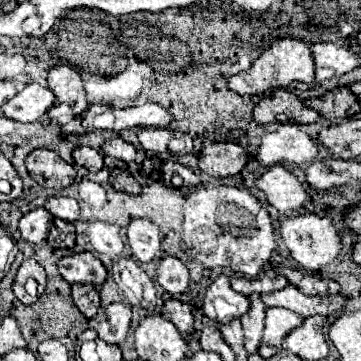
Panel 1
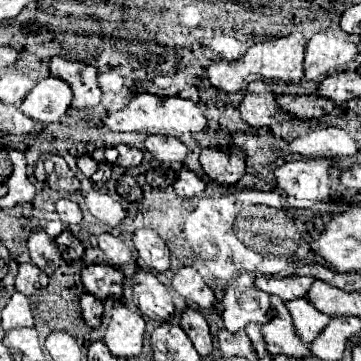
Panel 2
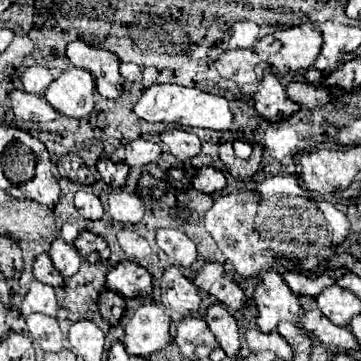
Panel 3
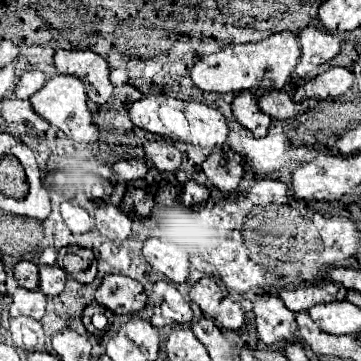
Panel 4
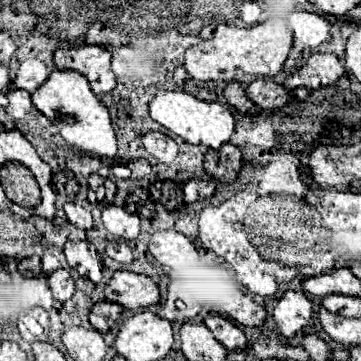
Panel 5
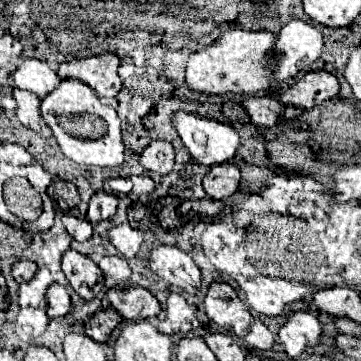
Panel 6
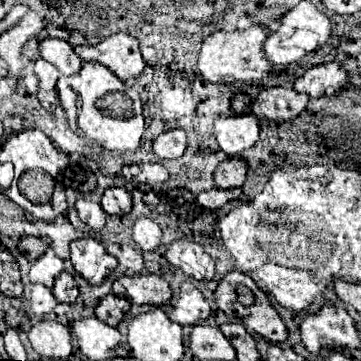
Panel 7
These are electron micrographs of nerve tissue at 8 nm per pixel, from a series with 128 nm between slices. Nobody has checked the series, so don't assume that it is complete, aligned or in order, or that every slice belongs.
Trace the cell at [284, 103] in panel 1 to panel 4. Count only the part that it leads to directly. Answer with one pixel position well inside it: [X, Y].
[245, 106]

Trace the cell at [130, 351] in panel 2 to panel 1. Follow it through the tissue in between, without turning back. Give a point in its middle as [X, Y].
[115, 326]

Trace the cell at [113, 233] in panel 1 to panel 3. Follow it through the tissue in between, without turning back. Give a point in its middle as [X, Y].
[134, 245]

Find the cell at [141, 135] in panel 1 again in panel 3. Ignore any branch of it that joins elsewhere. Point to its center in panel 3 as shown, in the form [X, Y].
[184, 144]

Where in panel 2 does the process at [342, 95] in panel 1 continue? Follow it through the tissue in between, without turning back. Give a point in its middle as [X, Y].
[306, 107]

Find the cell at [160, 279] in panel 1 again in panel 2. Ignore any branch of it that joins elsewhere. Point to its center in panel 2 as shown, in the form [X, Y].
[188, 282]

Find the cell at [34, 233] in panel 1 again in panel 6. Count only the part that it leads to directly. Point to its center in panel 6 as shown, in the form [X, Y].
[59, 302]

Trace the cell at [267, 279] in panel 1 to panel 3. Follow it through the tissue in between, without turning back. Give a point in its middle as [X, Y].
[300, 284]

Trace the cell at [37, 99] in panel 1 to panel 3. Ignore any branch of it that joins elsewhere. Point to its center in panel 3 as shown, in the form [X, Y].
[72, 94]

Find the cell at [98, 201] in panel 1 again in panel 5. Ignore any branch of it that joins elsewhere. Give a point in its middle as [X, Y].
[126, 227]

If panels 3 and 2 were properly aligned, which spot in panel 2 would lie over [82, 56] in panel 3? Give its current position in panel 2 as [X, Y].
[66, 64]

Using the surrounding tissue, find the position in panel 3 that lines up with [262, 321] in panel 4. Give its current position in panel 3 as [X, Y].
[280, 312]

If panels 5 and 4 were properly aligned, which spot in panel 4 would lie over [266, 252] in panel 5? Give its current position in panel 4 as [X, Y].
[262, 265]

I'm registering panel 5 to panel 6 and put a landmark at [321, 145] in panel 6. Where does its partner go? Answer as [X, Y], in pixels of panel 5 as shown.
[321, 130]

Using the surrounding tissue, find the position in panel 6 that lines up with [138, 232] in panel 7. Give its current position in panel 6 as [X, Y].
[127, 250]

